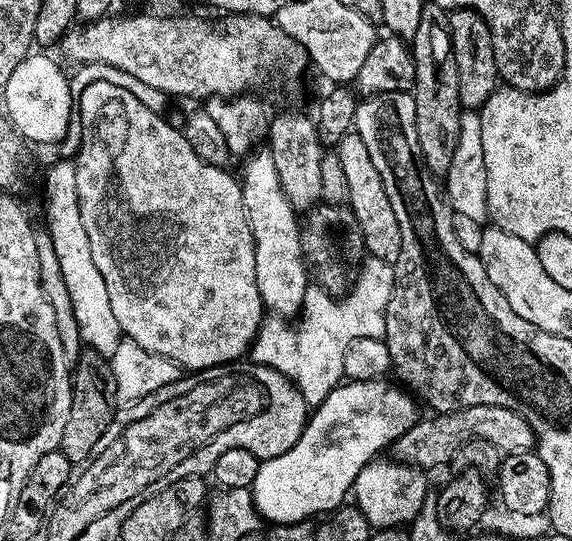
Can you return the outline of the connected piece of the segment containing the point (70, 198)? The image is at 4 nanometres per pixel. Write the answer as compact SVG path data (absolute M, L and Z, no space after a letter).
M72 160L55 162L45 173L45 207L47 230L55 253L60 259L63 281L69 293L72 311L78 325L79 336L88 347L104 357L111 357L123 339L120 323L114 318L105 279L93 260L89 237L81 220L80 201L77 199L76 167Z

